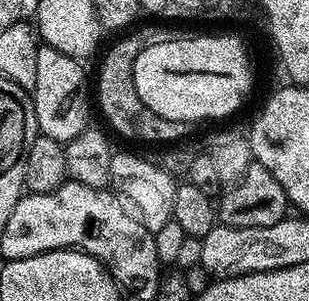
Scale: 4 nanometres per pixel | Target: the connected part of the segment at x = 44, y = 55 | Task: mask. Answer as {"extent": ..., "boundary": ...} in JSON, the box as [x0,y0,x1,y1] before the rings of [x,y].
{"extent":[31,46,90,144],"boundary":[[[38,46],[38,81],[36,90],[31,92],[32,104],[36,110],[36,126],[43,134],[49,135],[51,139],[57,139],[59,143],[65,144],[78,133],[82,133],[89,126],[88,103],[90,107],[90,79],[84,76],[85,64],[74,57],[66,57],[66,53],[58,53],[53,47]]]}

